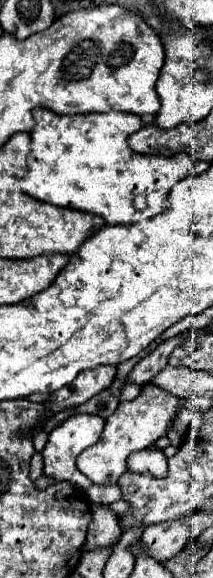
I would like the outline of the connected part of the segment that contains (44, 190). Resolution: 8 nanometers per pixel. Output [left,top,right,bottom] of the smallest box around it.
[17,108,197,224]

